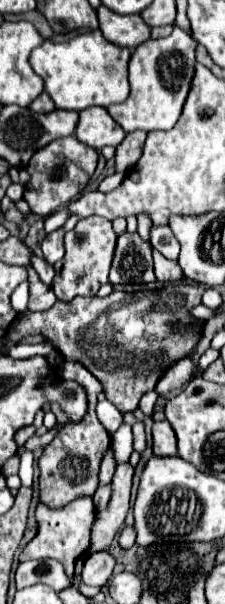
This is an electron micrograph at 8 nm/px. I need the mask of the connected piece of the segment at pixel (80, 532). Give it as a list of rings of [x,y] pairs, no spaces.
[[[77,498],[59,510],[51,510],[51,508],[45,508],[43,504],[39,504],[35,510],[35,518],[39,524],[37,534],[23,548],[19,560],[25,562],[25,560],[33,560],[33,558],[55,558],[55,560],[61,560],[65,564],[65,570],[69,572],[69,576],[73,576],[75,560],[81,554],[85,554],[91,546],[91,526],[95,522],[95,516],[97,516],[97,512],[95,512],[95,504],[91,498]]]

